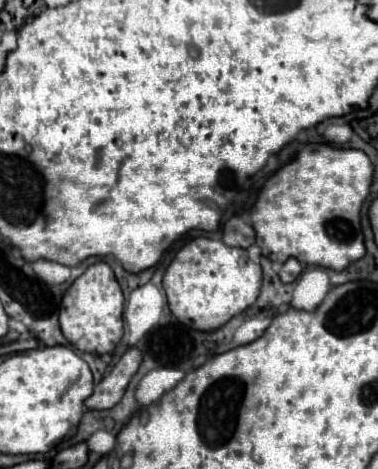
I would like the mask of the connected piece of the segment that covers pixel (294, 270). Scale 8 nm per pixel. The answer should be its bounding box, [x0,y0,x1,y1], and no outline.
[280,259,302,283]

